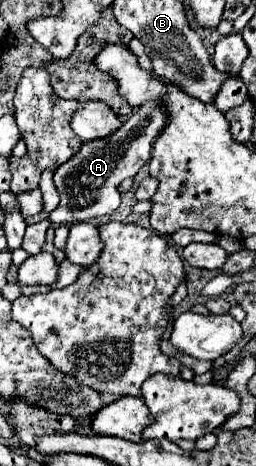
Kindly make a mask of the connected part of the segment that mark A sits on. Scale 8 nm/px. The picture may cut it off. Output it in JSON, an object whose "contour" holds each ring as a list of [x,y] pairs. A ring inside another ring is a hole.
{"contour":[[[151,102],[135,110],[129,116],[129,120],[121,124],[119,132],[111,132],[107,140],[81,142],[79,152],[55,170],[55,186],[59,190],[61,202],[49,214],[49,220],[53,224],[75,224],[95,216],[111,214],[121,204],[119,184],[125,178],[135,176],[137,170],[149,162],[153,138],[161,132],[163,126],[165,126],[165,112],[159,104]]]}

